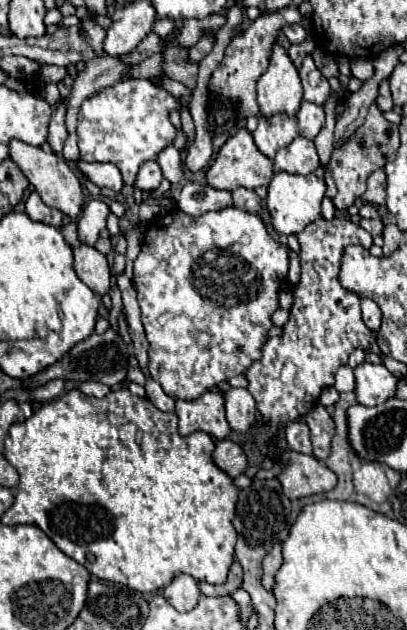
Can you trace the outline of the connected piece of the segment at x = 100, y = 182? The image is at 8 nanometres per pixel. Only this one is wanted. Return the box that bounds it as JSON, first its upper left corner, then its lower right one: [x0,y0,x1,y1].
[77,160,123,192]

